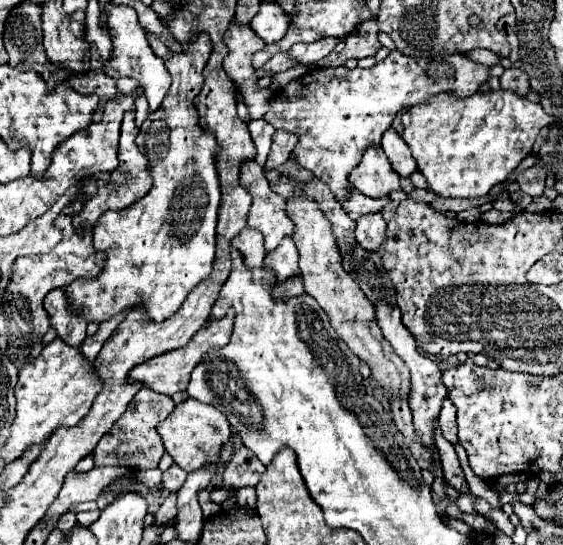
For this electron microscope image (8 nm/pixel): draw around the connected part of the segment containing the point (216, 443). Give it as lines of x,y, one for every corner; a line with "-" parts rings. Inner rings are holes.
187,397
173,409
173,413
163,423
159,423
157,431
163,439
165,451
173,457
173,461
185,471
195,471
203,467
207,461
215,463
221,445
229,439
231,427
227,423
227,417
215,405
201,403
193,397

